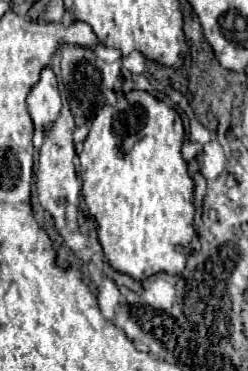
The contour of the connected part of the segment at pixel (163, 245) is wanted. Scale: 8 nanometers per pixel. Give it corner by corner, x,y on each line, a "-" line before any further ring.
133,90
123,94
117,106
105,106
91,122
89,136
79,154
83,180
83,200
89,214
97,222
99,242
103,246
107,262
129,274
133,280
143,282
157,272
181,274
185,270
187,252
191,250
193,228
193,180
187,174
187,164
181,158
183,144
183,122
181,116
169,108
165,102
153,98
143,90

